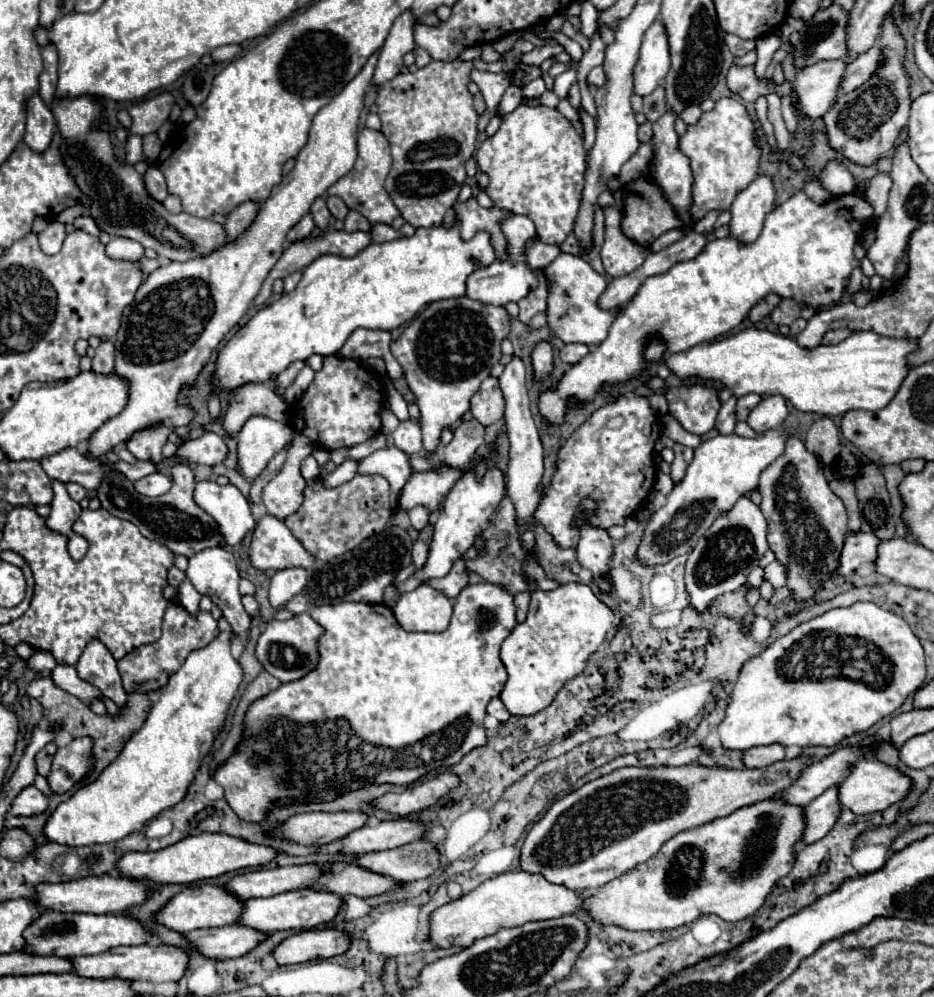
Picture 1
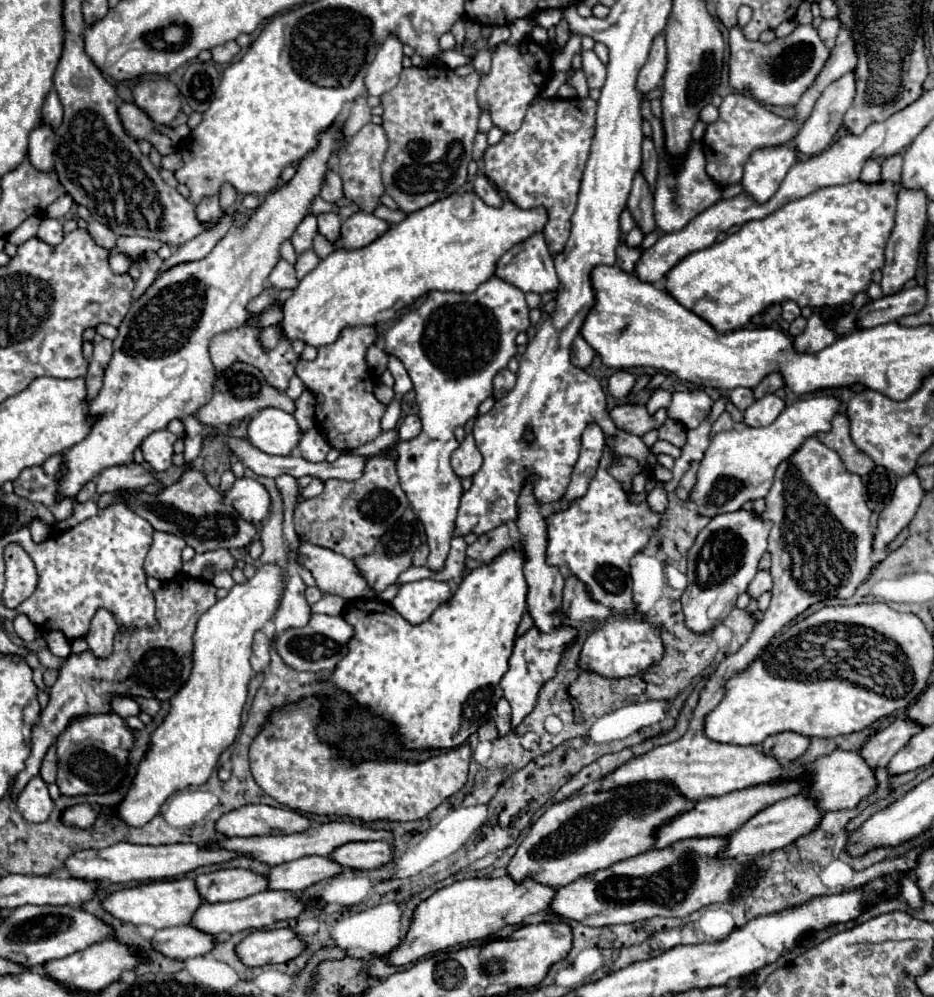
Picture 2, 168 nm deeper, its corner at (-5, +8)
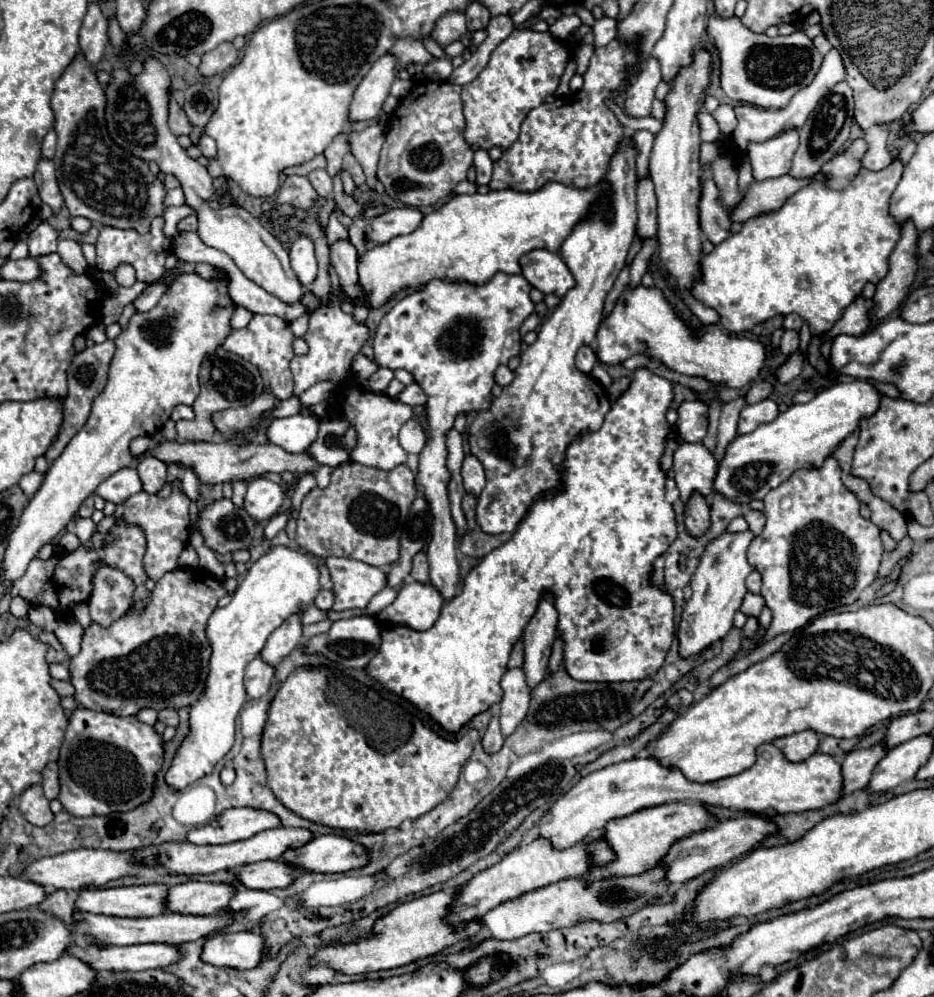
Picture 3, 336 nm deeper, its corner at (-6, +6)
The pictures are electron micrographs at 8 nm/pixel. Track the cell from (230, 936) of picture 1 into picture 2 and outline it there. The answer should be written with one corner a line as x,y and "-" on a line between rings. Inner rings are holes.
178,925
170,929
160,929
152,937
152,949
164,957
186,961
190,957
206,955
214,947
214,937
202,931
196,931
190,925

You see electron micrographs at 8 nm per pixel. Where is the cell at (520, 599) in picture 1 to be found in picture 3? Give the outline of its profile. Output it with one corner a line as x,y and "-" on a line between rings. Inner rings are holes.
519,639
511,651
511,657
509,657
509,663
507,663
511,669
513,667
521,667
523,665
523,639

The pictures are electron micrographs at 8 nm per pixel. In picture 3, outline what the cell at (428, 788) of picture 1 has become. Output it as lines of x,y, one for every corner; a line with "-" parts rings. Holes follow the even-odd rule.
323,667
323,669
295,669
279,687
277,695
271,701
271,709
269,709
269,719
267,725
263,729
263,741
261,741
261,757
265,761
265,771
267,771
267,787
273,791
273,795
295,815
309,819
313,823
323,823
327,827
339,827
345,831
371,831
371,833
379,833
391,827
399,827
403,821
413,821
419,819
421,815
429,813
431,809
435,809
439,803
443,803
449,793
455,789
461,769
467,763
467,759
473,753
473,745
479,741
477,731
469,731
459,739
443,739
439,735
435,735
429,727
425,727
421,723
419,715
413,715
413,709
405,709
411,707
407,701
401,701
399,697
391,695
391,693
383,693
377,691
373,687
367,687
351,677
347,677
345,673
341,673
335,667

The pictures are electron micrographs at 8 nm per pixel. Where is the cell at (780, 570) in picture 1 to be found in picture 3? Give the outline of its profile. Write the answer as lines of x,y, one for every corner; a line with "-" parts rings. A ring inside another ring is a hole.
747,593
747,595
745,595
745,601
743,601
743,605
741,605
741,611
743,611
745,615
753,615
753,617
757,617
757,613
761,613
763,605
765,605
763,595

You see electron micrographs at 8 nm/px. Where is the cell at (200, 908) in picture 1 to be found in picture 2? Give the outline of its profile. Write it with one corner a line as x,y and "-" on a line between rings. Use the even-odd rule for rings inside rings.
174,879
174,881
156,881
156,883
144,883
130,889
120,889
108,895
102,901
102,907
112,913
116,919
124,923
134,925
150,925
154,929
166,929
176,925
186,925
194,911
202,905
202,899
196,891
196,885
192,879

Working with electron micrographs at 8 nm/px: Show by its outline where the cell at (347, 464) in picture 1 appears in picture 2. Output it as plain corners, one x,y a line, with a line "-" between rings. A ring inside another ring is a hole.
312,479
312,483
310,483
310,485
306,485
306,487
300,491
300,497
298,497
298,501
312,499
312,497
320,495
320,491
322,491
322,489
324,489
324,481
320,481
320,479

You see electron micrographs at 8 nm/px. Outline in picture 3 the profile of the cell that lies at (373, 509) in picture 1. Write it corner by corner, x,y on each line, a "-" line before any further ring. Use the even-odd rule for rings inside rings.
349,461
333,469
331,483
325,489
313,489
301,503
297,517
297,543
317,557
349,557
373,567
389,567
399,557
399,525
405,521
407,511
415,499
415,475
407,465
397,465
391,471
377,467
365,467

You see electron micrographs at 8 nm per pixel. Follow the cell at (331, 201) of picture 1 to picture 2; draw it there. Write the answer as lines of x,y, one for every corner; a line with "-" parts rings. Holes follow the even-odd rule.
328,171
320,189
320,197
328,203
334,203
342,197
342,179
336,171

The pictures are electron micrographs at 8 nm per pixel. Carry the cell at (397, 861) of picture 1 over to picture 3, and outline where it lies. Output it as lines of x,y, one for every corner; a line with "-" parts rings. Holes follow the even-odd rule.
319,835
309,845
289,851
283,857
291,865
315,873
345,873
369,863
369,851
347,837

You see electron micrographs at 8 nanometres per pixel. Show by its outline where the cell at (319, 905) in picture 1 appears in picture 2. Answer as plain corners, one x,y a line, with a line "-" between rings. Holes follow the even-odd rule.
260,891
260,895
250,895
248,899
238,899
236,903
202,903
196,909
196,915
192,915
190,927
196,927
198,931
204,931
208,935
220,935
220,933
238,933
250,927
264,929
272,925
274,921
282,919
294,919
304,911
306,903
290,893
290,891

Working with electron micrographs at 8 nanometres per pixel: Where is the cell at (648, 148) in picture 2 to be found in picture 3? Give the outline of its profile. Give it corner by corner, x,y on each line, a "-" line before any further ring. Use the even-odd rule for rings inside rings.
651,175
641,177
637,185
637,233
641,239
645,237
655,237
657,233
657,197
653,189

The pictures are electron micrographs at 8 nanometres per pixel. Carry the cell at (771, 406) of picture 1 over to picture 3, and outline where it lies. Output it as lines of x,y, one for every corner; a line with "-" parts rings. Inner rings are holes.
763,399
763,401
755,403
755,405
745,405
743,411
741,411
737,431
739,431
739,435
751,433
759,425
773,421
777,415
779,415
779,409
777,409
777,403
773,399

